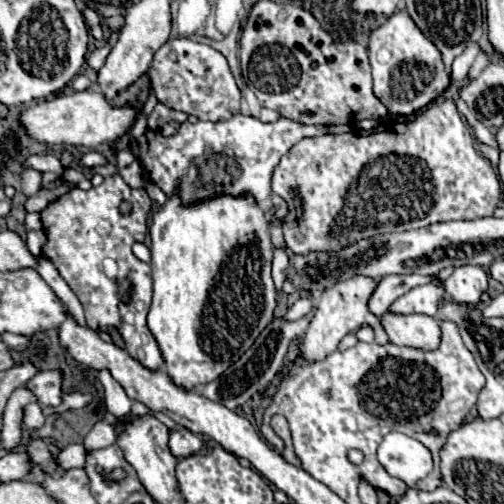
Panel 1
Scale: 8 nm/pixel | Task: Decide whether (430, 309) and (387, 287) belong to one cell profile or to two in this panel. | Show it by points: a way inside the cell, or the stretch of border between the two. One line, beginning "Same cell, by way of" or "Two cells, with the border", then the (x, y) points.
Two cells, with the border (387, 313), (389, 307), (400, 296), (403, 296), (416, 286), (434, 283), (436, 286), (443, 287)

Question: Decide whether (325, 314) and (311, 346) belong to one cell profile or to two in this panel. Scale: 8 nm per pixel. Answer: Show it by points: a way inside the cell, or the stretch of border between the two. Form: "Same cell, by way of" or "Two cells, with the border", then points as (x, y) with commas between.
Same cell, by way of (320, 330)

